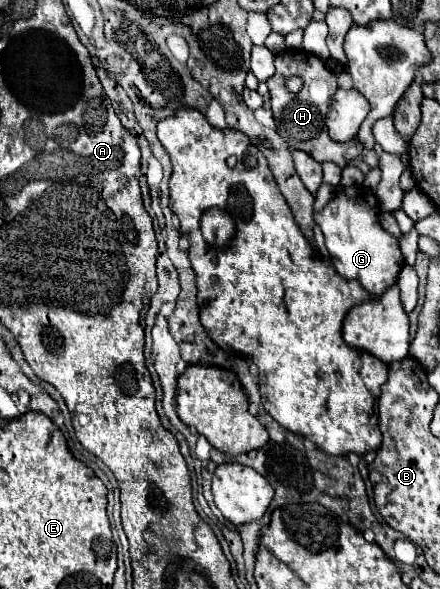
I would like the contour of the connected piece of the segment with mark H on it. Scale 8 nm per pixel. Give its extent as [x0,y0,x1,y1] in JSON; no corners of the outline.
[267,52,363,168]

